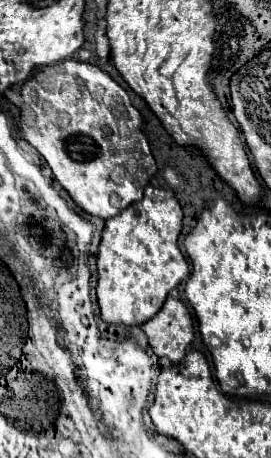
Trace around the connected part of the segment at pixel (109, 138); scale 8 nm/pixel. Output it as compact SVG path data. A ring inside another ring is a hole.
M74 59L42 67L22 85L20 111L24 139L46 159L56 181L70 193L80 209L94 217L110 219L124 211L130 203L142 199L144 185L148 185L150 177L156 173L156 161L152 157L150 143L140 129L140 113L132 107L128 93L108 73L96 65Z

